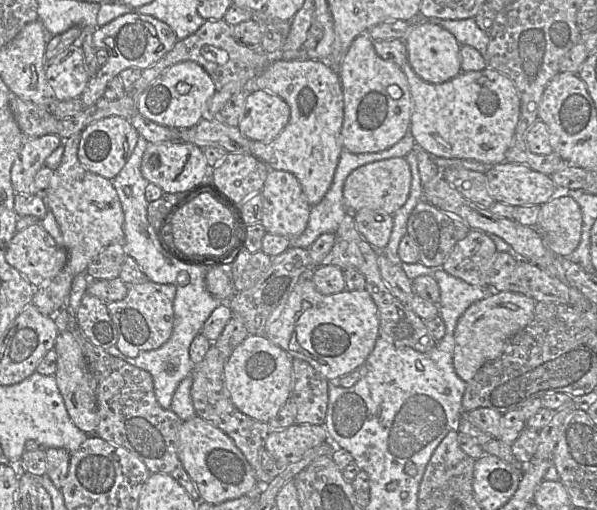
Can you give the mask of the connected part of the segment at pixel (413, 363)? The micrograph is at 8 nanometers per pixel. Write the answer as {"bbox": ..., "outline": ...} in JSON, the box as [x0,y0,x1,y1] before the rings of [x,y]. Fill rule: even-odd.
{"bbox":[324,262,498,489],"outline":[[[402,262],[401,268],[403,269],[408,279],[411,281],[421,275],[433,275],[433,277],[437,281],[440,288],[439,316],[445,323],[445,335],[440,341],[436,342],[436,345],[429,352],[426,353],[418,352],[410,347],[396,347],[387,340],[385,340],[383,337],[379,336],[376,340],[372,352],[369,354],[368,358],[364,363],[365,375],[356,384],[354,384],[350,388],[343,388],[339,386],[338,382],[336,381],[329,381],[327,414],[324,423],[324,426],[328,433],[328,439],[333,443],[336,448],[342,448],[347,450],[352,455],[354,462],[358,465],[358,467],[368,474],[369,479],[371,479],[372,477],[373,487],[375,487],[376,484],[374,482],[377,482],[378,489],[380,487],[381,480],[383,483],[385,482],[385,480],[387,480],[387,482],[391,482],[391,480],[393,480],[393,477],[402,478],[403,476],[405,476],[402,472],[403,465],[415,463],[416,465],[420,465],[420,471],[422,471],[423,468],[425,469],[426,464],[427,462],[429,462],[433,452],[439,446],[441,441],[445,438],[448,432],[458,432],[458,424],[462,412],[462,398],[466,389],[466,383],[456,374],[454,369],[454,331],[459,318],[471,304],[486,298],[491,292],[498,292],[491,291],[489,288],[480,288],[474,285],[470,285],[461,279],[451,276],[442,268],[429,268],[423,265],[421,262],[413,264]],[[396,462],[401,462],[403,465],[401,465],[399,469],[397,469],[395,468],[397,467]]]}

